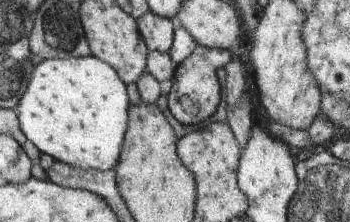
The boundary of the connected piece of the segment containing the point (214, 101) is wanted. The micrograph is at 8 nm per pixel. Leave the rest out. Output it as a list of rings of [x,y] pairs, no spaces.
[[[190,58],[174,69],[172,87],[168,94],[168,108],[179,123],[197,125],[215,113],[221,101],[221,87],[215,71],[216,68],[209,65],[193,65]]]

